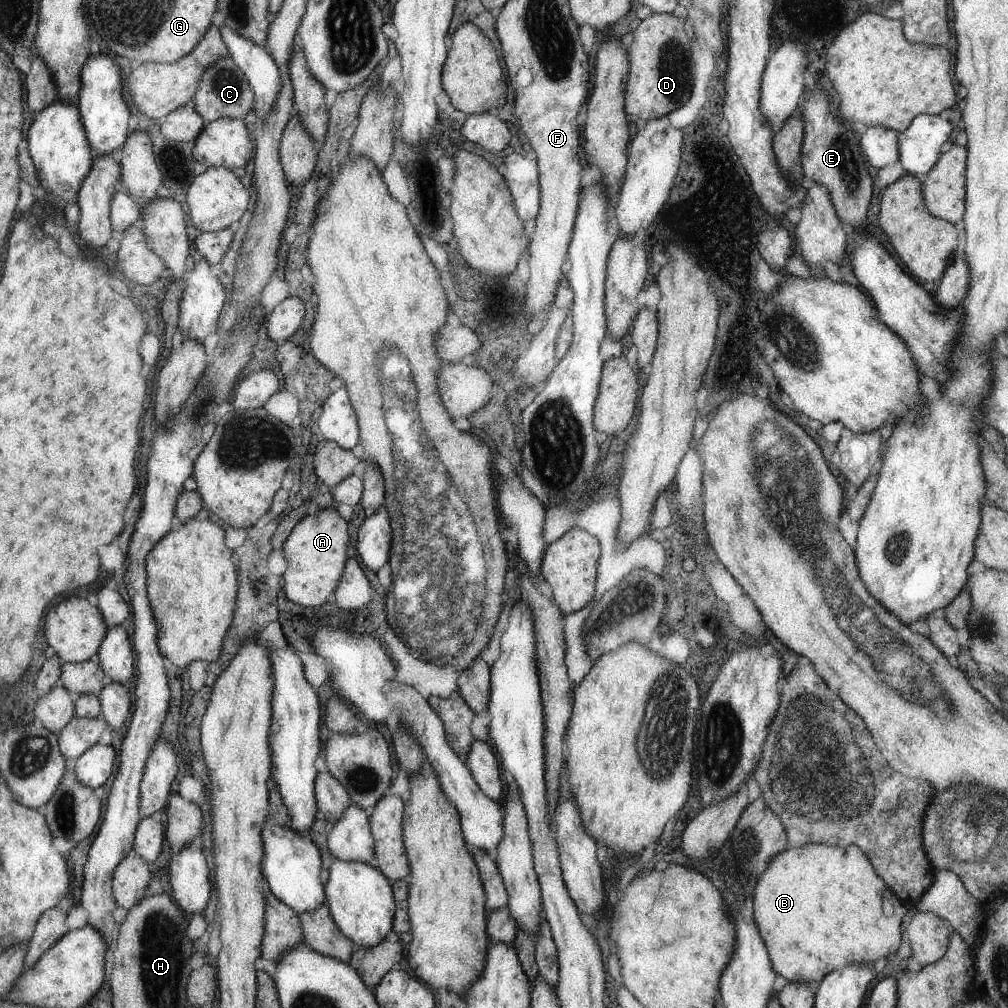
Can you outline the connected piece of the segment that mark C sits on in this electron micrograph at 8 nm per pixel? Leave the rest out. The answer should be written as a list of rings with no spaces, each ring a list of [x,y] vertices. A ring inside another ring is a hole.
[[[228,56],[218,60],[204,72],[203,78],[200,79],[199,90],[195,92],[195,98],[191,104],[198,110],[206,124],[224,117],[242,120],[252,110],[252,100],[255,100],[250,87],[250,82],[244,76],[243,70],[231,56]]]

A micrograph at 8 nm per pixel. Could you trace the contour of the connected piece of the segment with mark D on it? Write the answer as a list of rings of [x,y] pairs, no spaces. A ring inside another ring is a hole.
[[[653,12],[641,20],[633,33],[634,39],[628,46],[631,79],[627,88],[627,113],[648,122],[680,108],[690,98],[694,69],[692,42],[684,30],[684,19],[676,18],[672,13]]]

